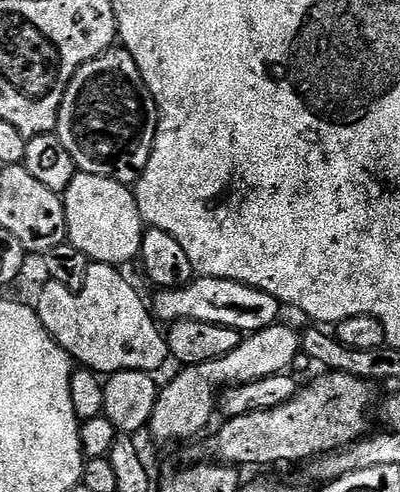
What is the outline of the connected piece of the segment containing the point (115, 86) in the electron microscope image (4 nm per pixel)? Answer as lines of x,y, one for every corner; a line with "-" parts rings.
112,45
75,71
63,91
59,106
59,120
54,129
65,152
84,175
100,175
119,183
134,184
151,156
155,140
155,103
143,84
141,73
133,57
121,45

